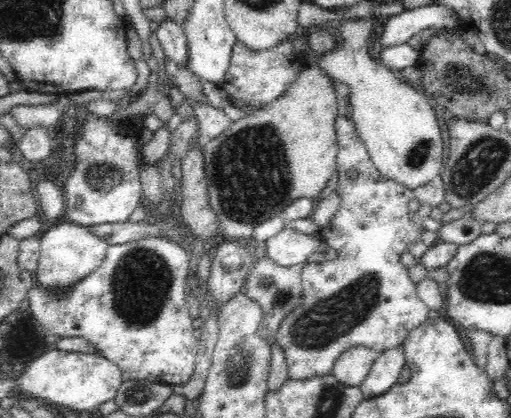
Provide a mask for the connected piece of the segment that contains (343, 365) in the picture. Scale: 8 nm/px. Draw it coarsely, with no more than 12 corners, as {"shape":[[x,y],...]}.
{"shape":[[354,346],[331,374],[347,387],[364,382],[379,352]]}

